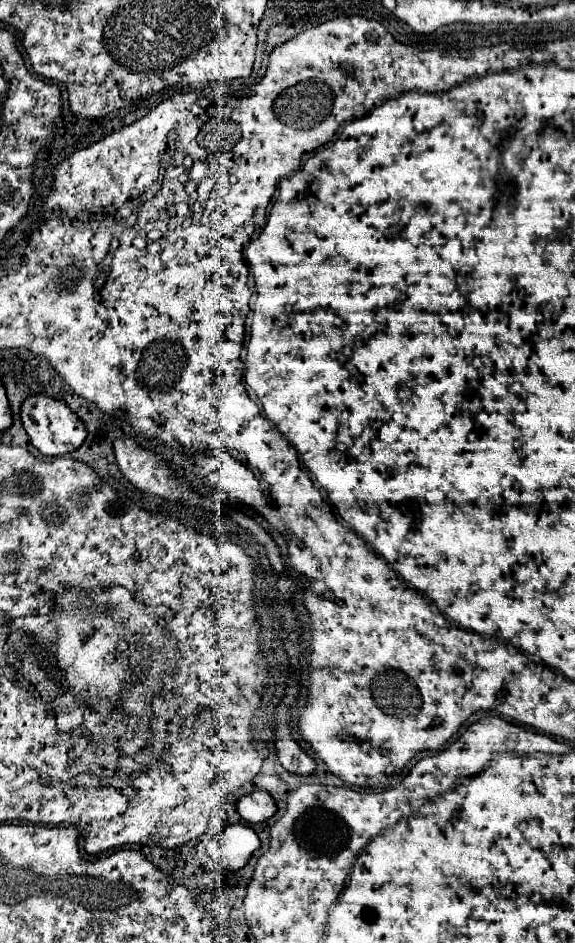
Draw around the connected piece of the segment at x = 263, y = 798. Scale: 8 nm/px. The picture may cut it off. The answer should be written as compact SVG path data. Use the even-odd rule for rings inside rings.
M253 791L239 799L237 811L245 821L249 821L251 825L257 825L273 817L277 811L277 805L267 791Z

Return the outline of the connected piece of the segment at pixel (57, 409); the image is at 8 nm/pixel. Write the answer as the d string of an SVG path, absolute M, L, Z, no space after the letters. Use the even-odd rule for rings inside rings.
M47 395L27 397L23 407L21 407L21 421L23 421L23 427L25 427L31 443L43 455L49 455L49 457L65 455L65 453L71 453L71 451L79 449L81 443L87 437L87 429L85 429L83 421L63 401L57 401L57 399L47 397Z

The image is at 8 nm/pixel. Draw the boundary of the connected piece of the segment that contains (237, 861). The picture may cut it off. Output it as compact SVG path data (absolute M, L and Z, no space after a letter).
M245 823L227 825L219 835L219 857L217 863L223 869L237 871L247 865L251 855L261 847L257 833Z

